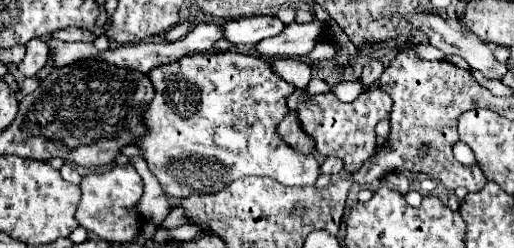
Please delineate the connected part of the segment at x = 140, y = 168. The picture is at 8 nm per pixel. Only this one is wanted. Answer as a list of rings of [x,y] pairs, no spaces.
[[[138,156],[130,157],[130,163],[141,175],[144,184],[144,192],[140,202],[136,204],[136,212],[152,222],[162,222],[166,214],[170,212],[170,202],[166,194],[160,188],[160,182],[156,182],[154,174],[150,172],[146,161]]]

